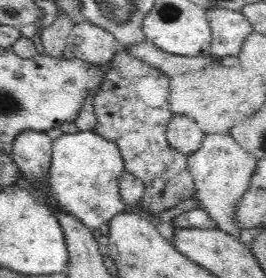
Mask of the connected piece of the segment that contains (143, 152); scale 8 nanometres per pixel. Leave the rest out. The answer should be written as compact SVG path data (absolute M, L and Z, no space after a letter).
M119 47L113 61L107 63L103 86L94 97L97 124L93 131L115 143L121 151L125 170L145 185L138 207L147 214L165 212L195 195L195 183L187 170L187 155L173 149L166 130L172 114L169 110L170 77L131 56Z

